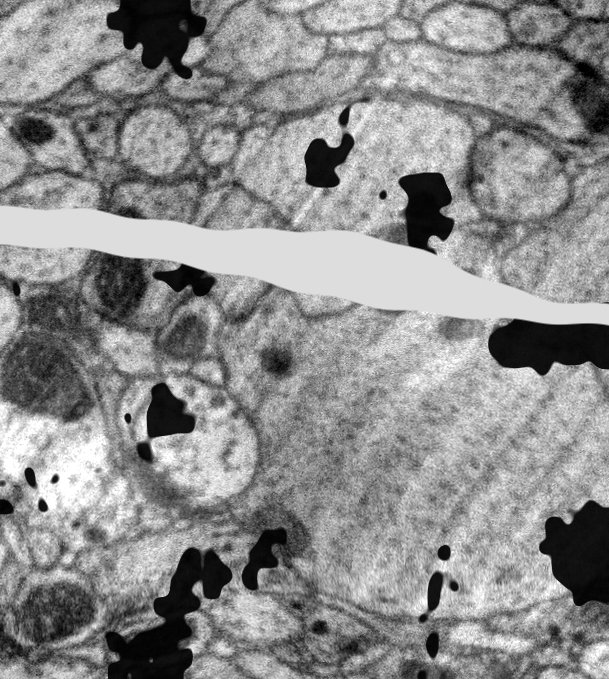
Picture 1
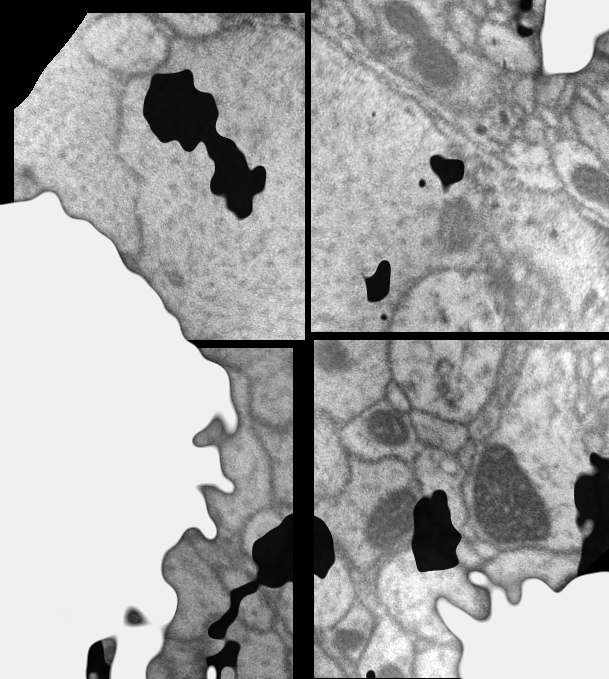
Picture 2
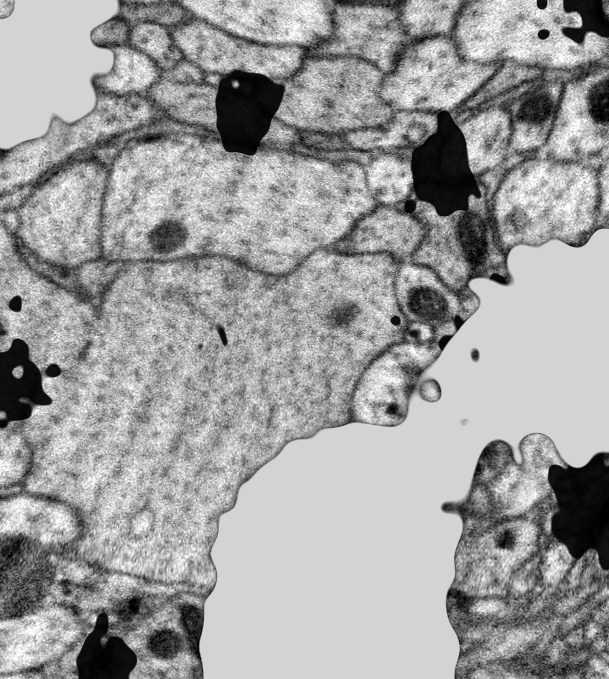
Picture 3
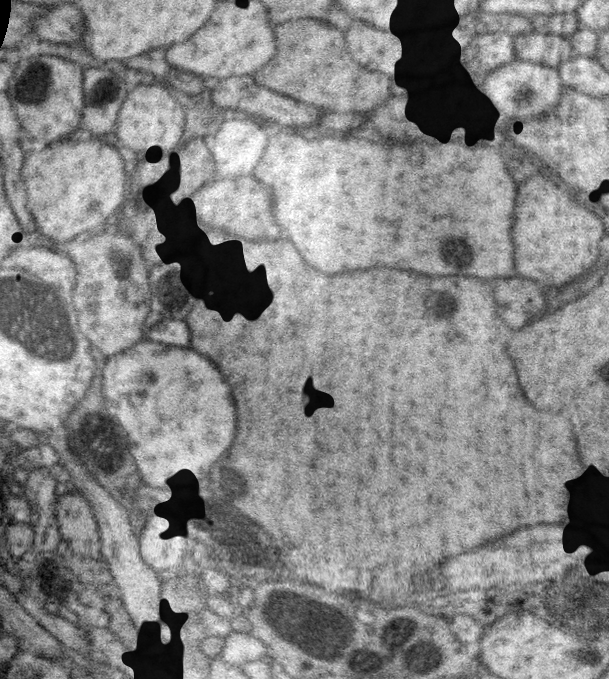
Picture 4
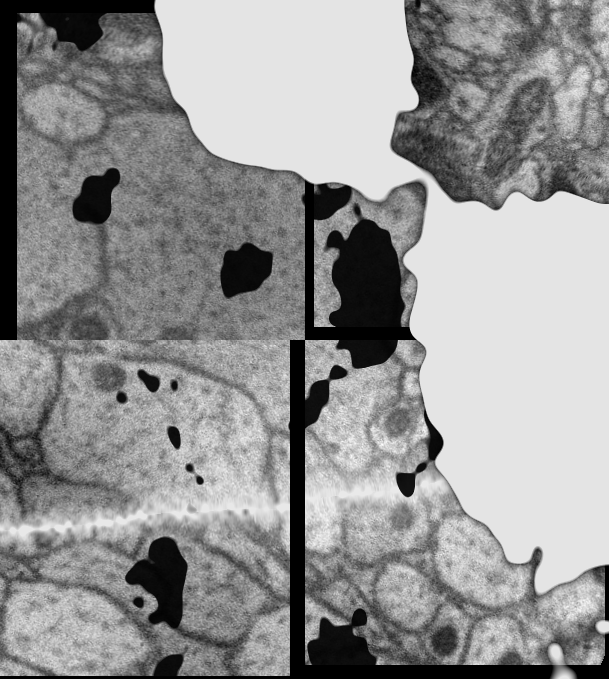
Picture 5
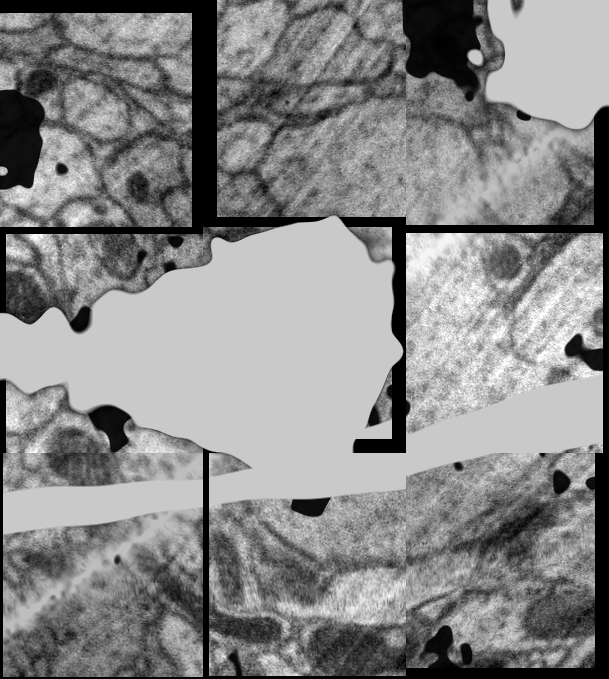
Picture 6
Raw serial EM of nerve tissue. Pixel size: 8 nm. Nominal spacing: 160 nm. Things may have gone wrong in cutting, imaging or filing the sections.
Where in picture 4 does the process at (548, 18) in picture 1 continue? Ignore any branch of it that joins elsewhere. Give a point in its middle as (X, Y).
(585, 73)

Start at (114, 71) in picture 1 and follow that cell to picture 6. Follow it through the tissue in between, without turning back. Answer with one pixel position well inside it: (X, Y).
(243, 41)

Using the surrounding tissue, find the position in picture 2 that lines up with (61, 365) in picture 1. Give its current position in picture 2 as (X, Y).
(493, 493)

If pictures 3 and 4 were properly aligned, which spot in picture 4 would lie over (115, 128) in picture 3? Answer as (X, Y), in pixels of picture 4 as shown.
(509, 140)

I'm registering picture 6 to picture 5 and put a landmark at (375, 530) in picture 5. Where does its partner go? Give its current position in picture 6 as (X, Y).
(152, 180)

